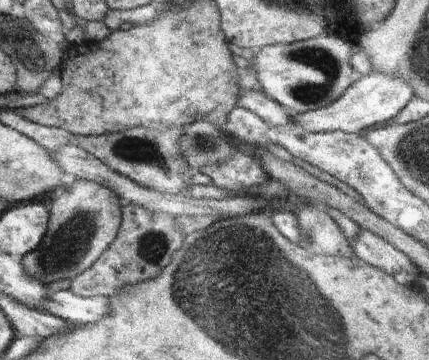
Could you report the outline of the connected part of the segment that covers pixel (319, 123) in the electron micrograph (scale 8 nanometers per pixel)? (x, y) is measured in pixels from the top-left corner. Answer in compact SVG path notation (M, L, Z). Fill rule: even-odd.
M382 73L360 75L335 101L325 107L291 115L291 122L313 133L342 131L358 134L363 128L382 124L397 114L411 101L413 92L402 79Z

